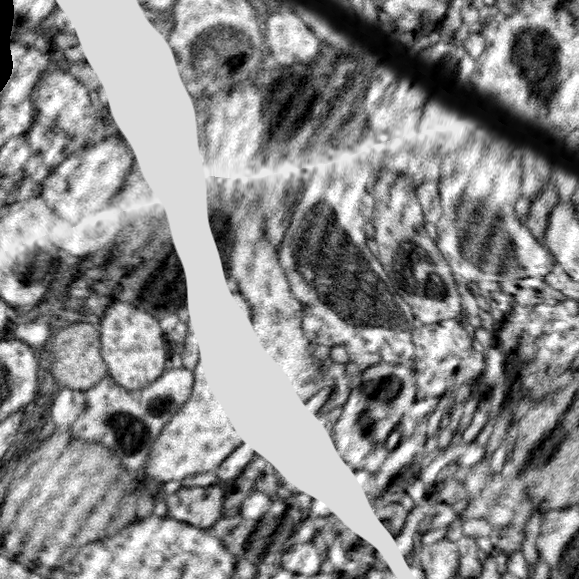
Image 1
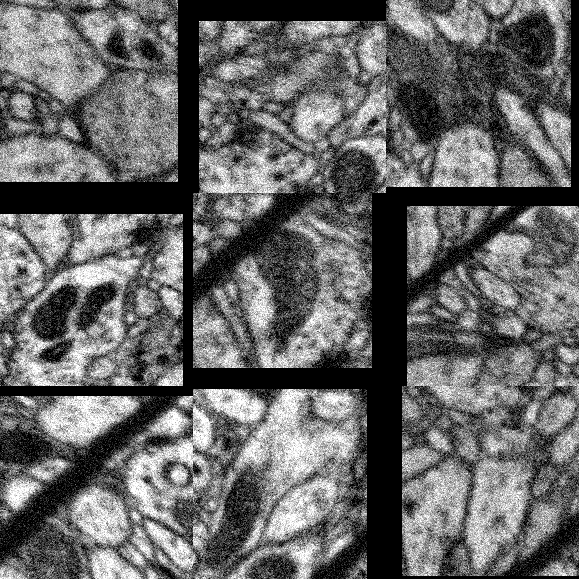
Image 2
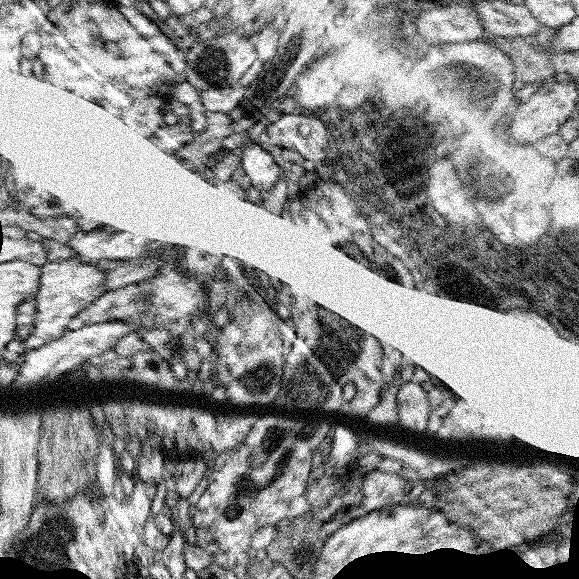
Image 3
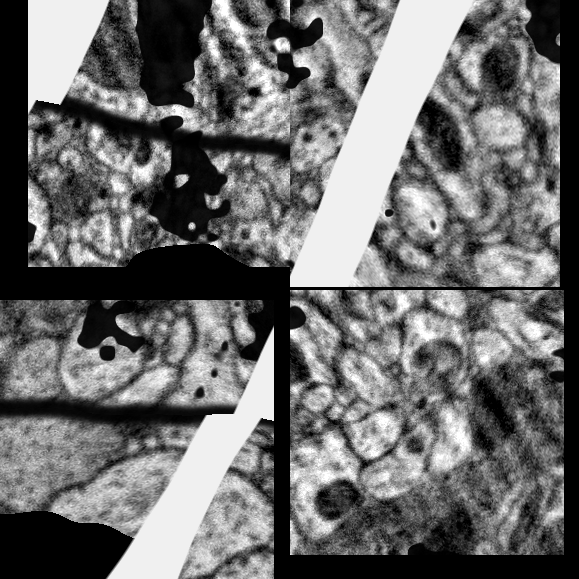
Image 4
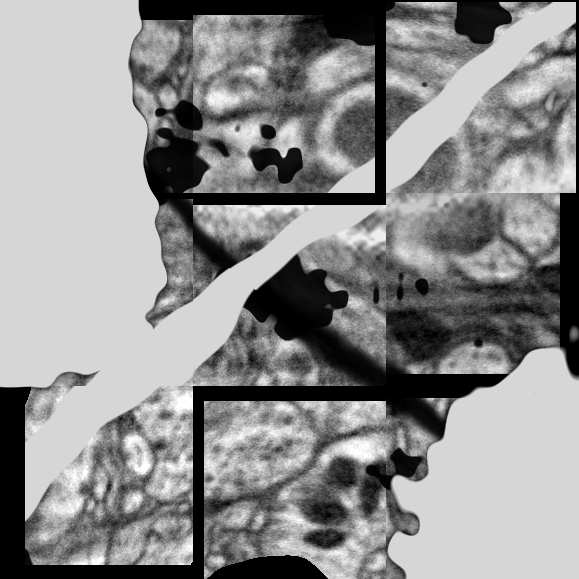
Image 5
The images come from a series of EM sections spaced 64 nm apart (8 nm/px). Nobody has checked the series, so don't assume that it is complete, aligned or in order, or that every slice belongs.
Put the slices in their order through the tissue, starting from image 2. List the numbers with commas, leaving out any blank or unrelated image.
2, 5, 3, 4, 1

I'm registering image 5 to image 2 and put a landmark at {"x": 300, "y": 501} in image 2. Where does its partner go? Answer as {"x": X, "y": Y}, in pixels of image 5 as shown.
{"x": 236, "y": 82}

